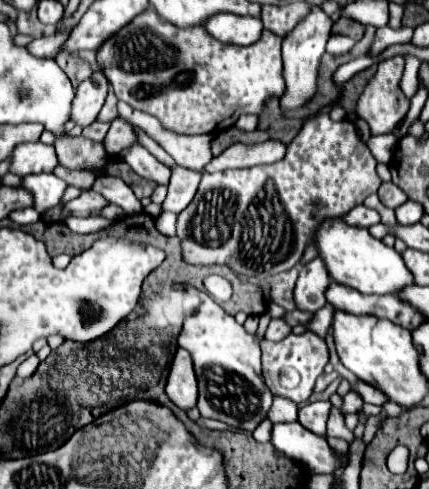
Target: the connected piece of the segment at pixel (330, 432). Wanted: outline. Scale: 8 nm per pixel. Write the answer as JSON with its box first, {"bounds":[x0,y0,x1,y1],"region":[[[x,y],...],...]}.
{"bounds":[327,408,353,442],"region":[[[331,408],[331,416],[327,422],[327,436],[337,436],[337,438],[345,438],[353,442],[353,432],[345,426],[343,412],[339,408]]]}

